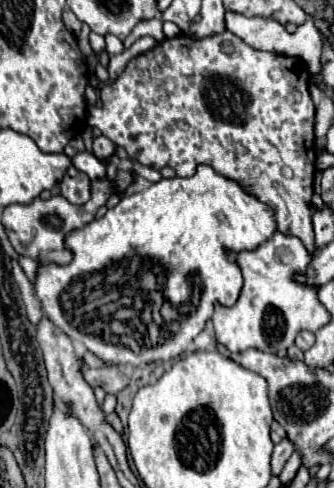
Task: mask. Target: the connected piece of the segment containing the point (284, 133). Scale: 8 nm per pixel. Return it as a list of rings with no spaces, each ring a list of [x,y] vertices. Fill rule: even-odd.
[[[230,32],[204,40],[180,34],[132,58],[120,78],[100,90],[102,106],[88,110],[88,124],[100,128],[116,146],[122,146],[132,160],[154,170],[170,166],[178,176],[192,176],[198,164],[210,164],[214,172],[238,180],[250,196],[258,196],[258,200],[270,206],[280,232],[298,236],[306,248],[312,250],[314,230],[310,198],[316,172],[316,108],[308,84],[310,76],[298,58],[254,50]],[[224,42],[232,44],[232,54],[222,50]]]

